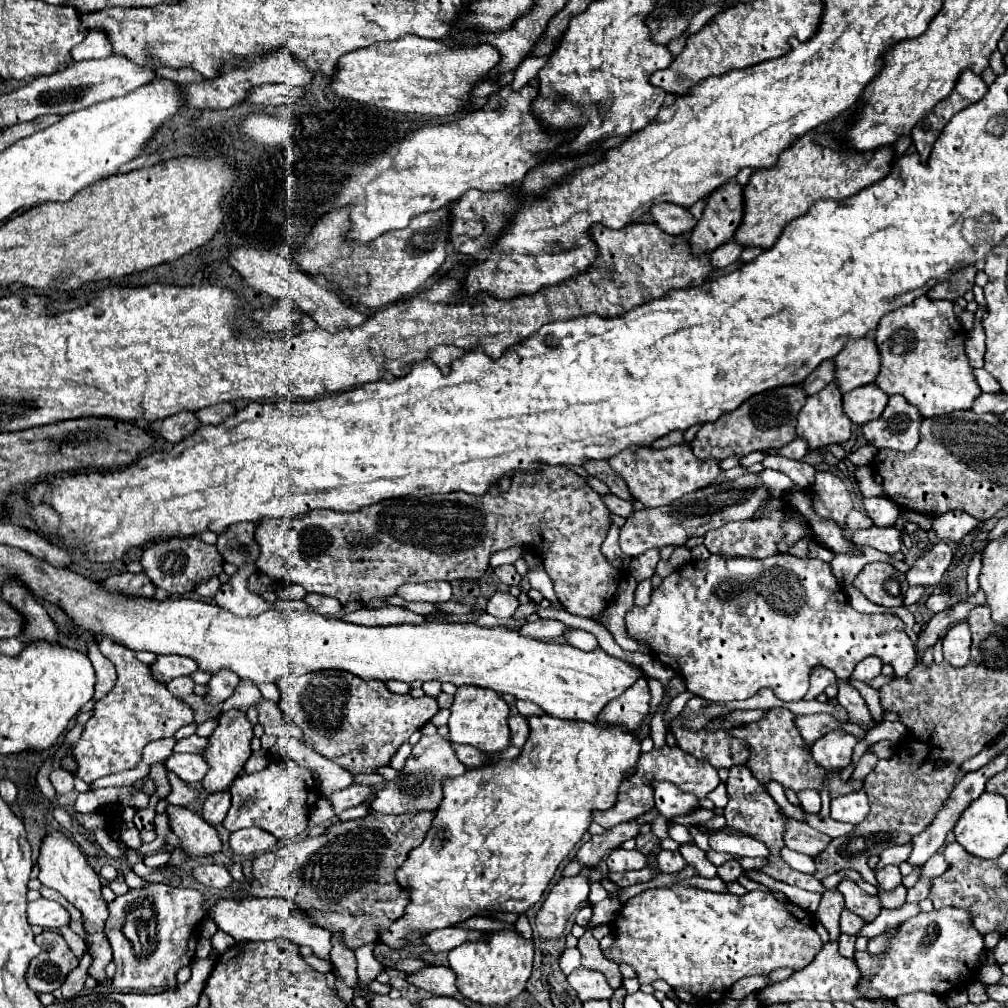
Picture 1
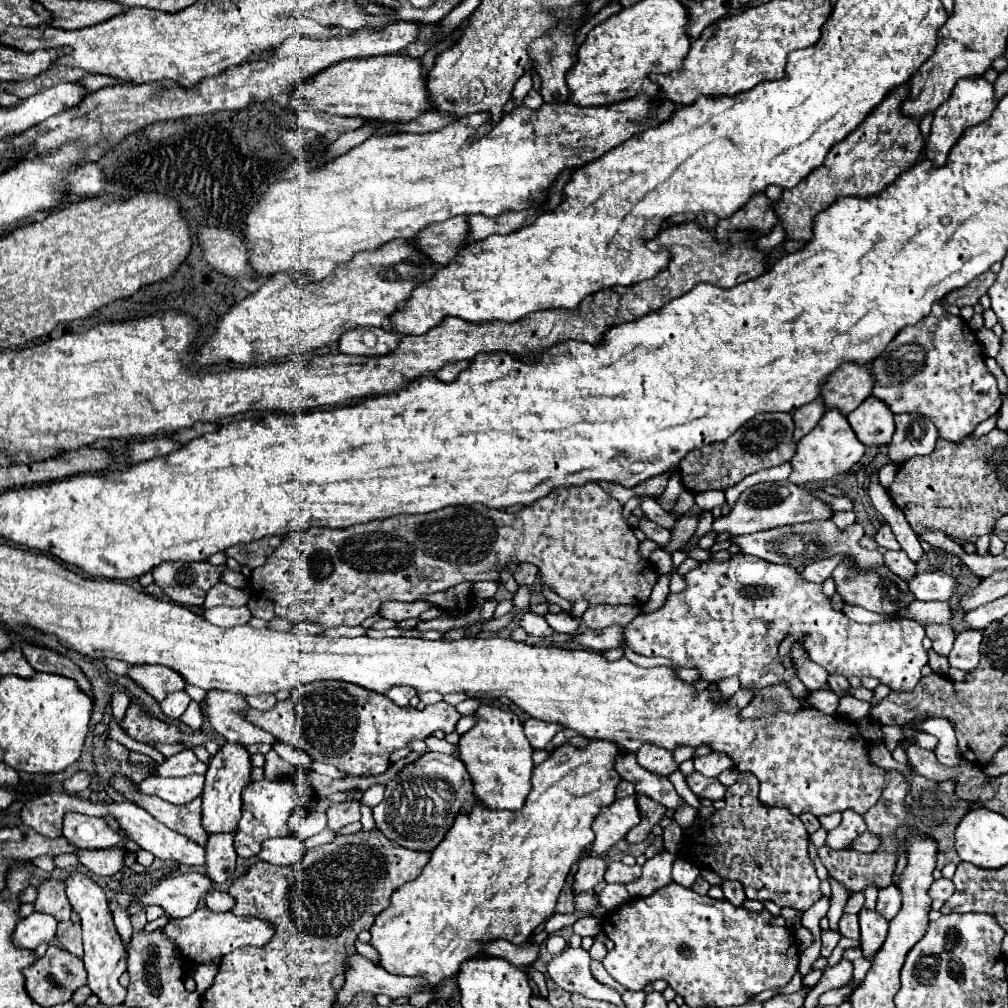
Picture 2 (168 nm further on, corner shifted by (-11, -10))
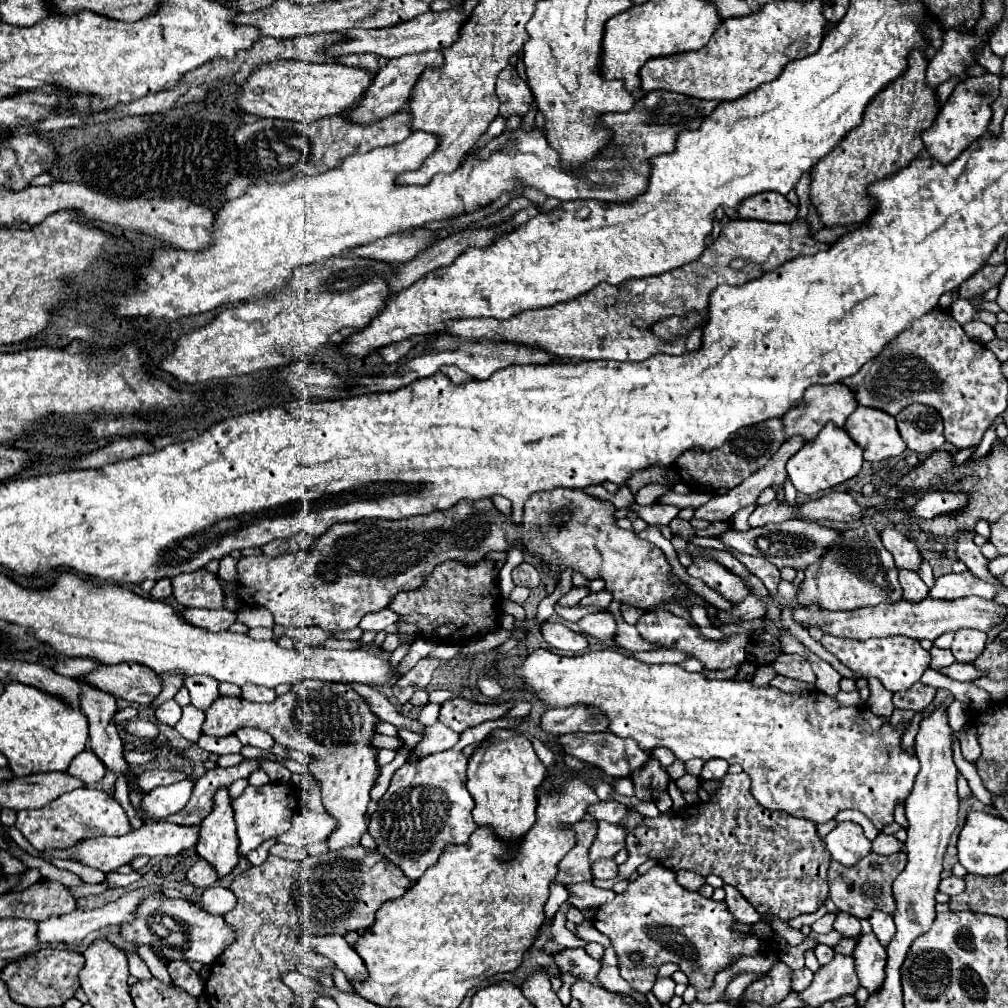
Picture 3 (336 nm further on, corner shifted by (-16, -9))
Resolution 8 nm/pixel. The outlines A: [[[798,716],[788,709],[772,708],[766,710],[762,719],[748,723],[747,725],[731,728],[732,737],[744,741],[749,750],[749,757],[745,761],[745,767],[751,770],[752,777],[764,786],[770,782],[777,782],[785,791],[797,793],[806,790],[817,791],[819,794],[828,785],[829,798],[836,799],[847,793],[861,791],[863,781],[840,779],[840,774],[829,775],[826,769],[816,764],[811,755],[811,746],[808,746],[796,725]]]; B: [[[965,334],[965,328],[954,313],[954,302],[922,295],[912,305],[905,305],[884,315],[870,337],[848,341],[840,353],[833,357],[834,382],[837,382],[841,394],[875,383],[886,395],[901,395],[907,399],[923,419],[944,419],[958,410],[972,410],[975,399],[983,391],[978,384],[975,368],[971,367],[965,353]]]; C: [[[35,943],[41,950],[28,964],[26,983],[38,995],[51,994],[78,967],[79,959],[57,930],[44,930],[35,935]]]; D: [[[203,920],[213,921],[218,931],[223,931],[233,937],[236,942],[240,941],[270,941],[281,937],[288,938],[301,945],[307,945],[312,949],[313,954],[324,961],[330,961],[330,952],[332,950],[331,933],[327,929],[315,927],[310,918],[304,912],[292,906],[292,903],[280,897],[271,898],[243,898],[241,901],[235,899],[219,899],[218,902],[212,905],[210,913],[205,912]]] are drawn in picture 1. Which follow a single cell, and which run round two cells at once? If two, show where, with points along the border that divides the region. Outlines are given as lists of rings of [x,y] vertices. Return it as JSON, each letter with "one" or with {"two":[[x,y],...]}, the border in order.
{"A":"one","B":{"two":[[871,336],[879,355],[879,371],[874,379],[875,382]]},"C":"one","D":"one"}

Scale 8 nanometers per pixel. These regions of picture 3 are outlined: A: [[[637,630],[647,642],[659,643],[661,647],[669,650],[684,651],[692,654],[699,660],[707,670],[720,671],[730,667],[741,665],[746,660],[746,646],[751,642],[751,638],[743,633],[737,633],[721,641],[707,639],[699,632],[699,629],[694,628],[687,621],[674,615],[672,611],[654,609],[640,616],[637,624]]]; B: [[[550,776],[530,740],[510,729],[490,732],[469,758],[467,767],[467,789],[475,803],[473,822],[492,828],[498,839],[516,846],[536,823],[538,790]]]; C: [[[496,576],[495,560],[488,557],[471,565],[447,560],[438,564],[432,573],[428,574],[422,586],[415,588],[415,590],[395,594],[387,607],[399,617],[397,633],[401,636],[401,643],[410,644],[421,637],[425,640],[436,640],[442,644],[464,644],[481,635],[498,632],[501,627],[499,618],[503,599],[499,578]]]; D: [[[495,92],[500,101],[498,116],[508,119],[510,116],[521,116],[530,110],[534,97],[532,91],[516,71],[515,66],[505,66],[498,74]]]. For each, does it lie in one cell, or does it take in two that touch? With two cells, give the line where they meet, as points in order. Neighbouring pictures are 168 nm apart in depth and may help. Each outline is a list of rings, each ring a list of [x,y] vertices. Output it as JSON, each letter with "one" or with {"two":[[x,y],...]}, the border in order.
{"A":"one","B":"one","C":"one","D":"one"}

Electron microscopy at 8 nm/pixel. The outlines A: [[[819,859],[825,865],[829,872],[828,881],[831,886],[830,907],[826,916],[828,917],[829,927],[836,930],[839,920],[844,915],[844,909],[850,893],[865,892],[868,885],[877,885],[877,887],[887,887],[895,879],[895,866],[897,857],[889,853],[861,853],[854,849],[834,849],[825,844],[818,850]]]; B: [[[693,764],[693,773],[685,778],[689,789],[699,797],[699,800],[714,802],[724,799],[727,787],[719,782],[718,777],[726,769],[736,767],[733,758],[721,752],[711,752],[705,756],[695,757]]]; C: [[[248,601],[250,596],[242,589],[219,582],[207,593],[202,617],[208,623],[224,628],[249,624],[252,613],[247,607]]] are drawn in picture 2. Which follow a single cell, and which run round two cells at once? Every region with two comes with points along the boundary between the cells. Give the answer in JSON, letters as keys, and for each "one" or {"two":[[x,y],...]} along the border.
{"A":{"two":[[829,876],[833,876],[850,892]]},"B":{"two":[[693,770],[705,776],[717,778]]},"C":{"two":[[246,604],[225,605],[205,607]]}}

